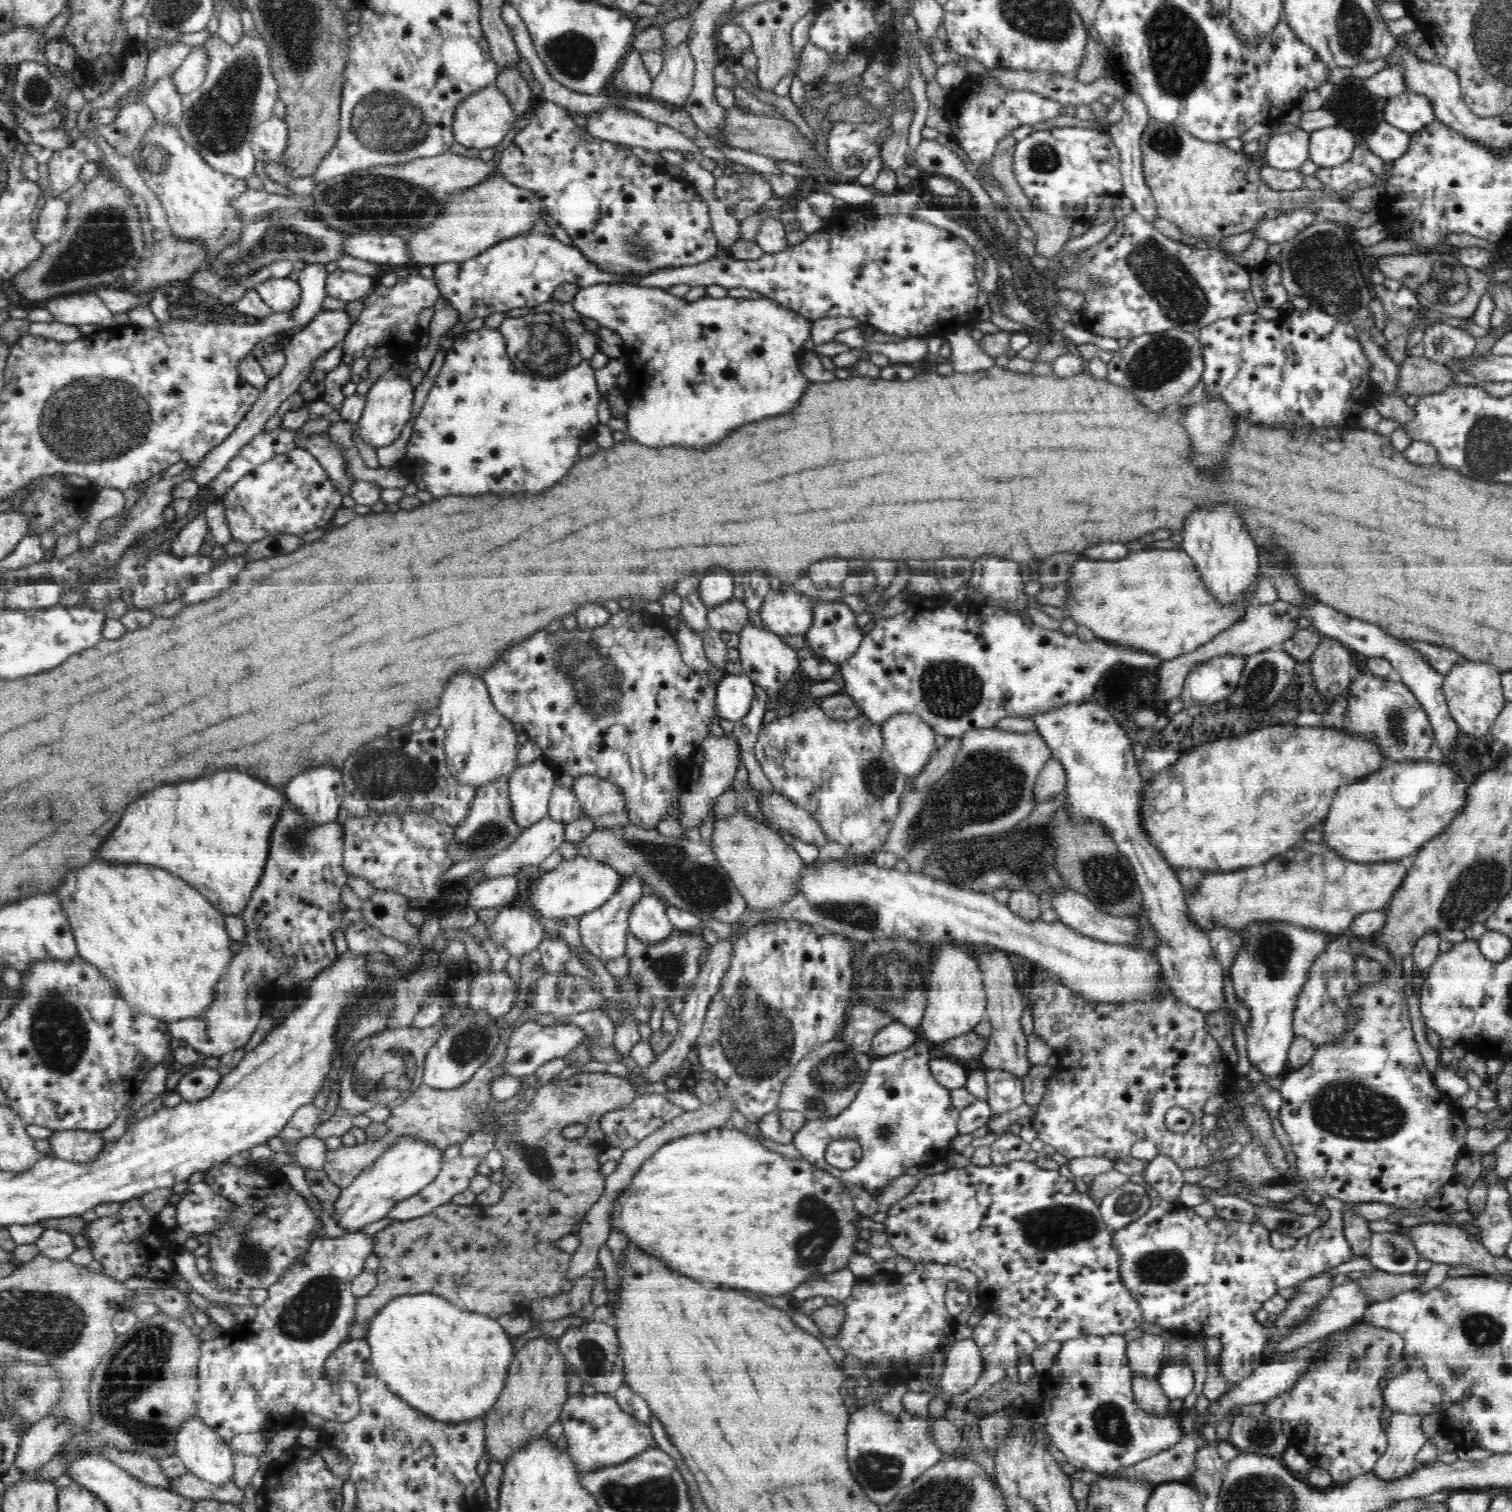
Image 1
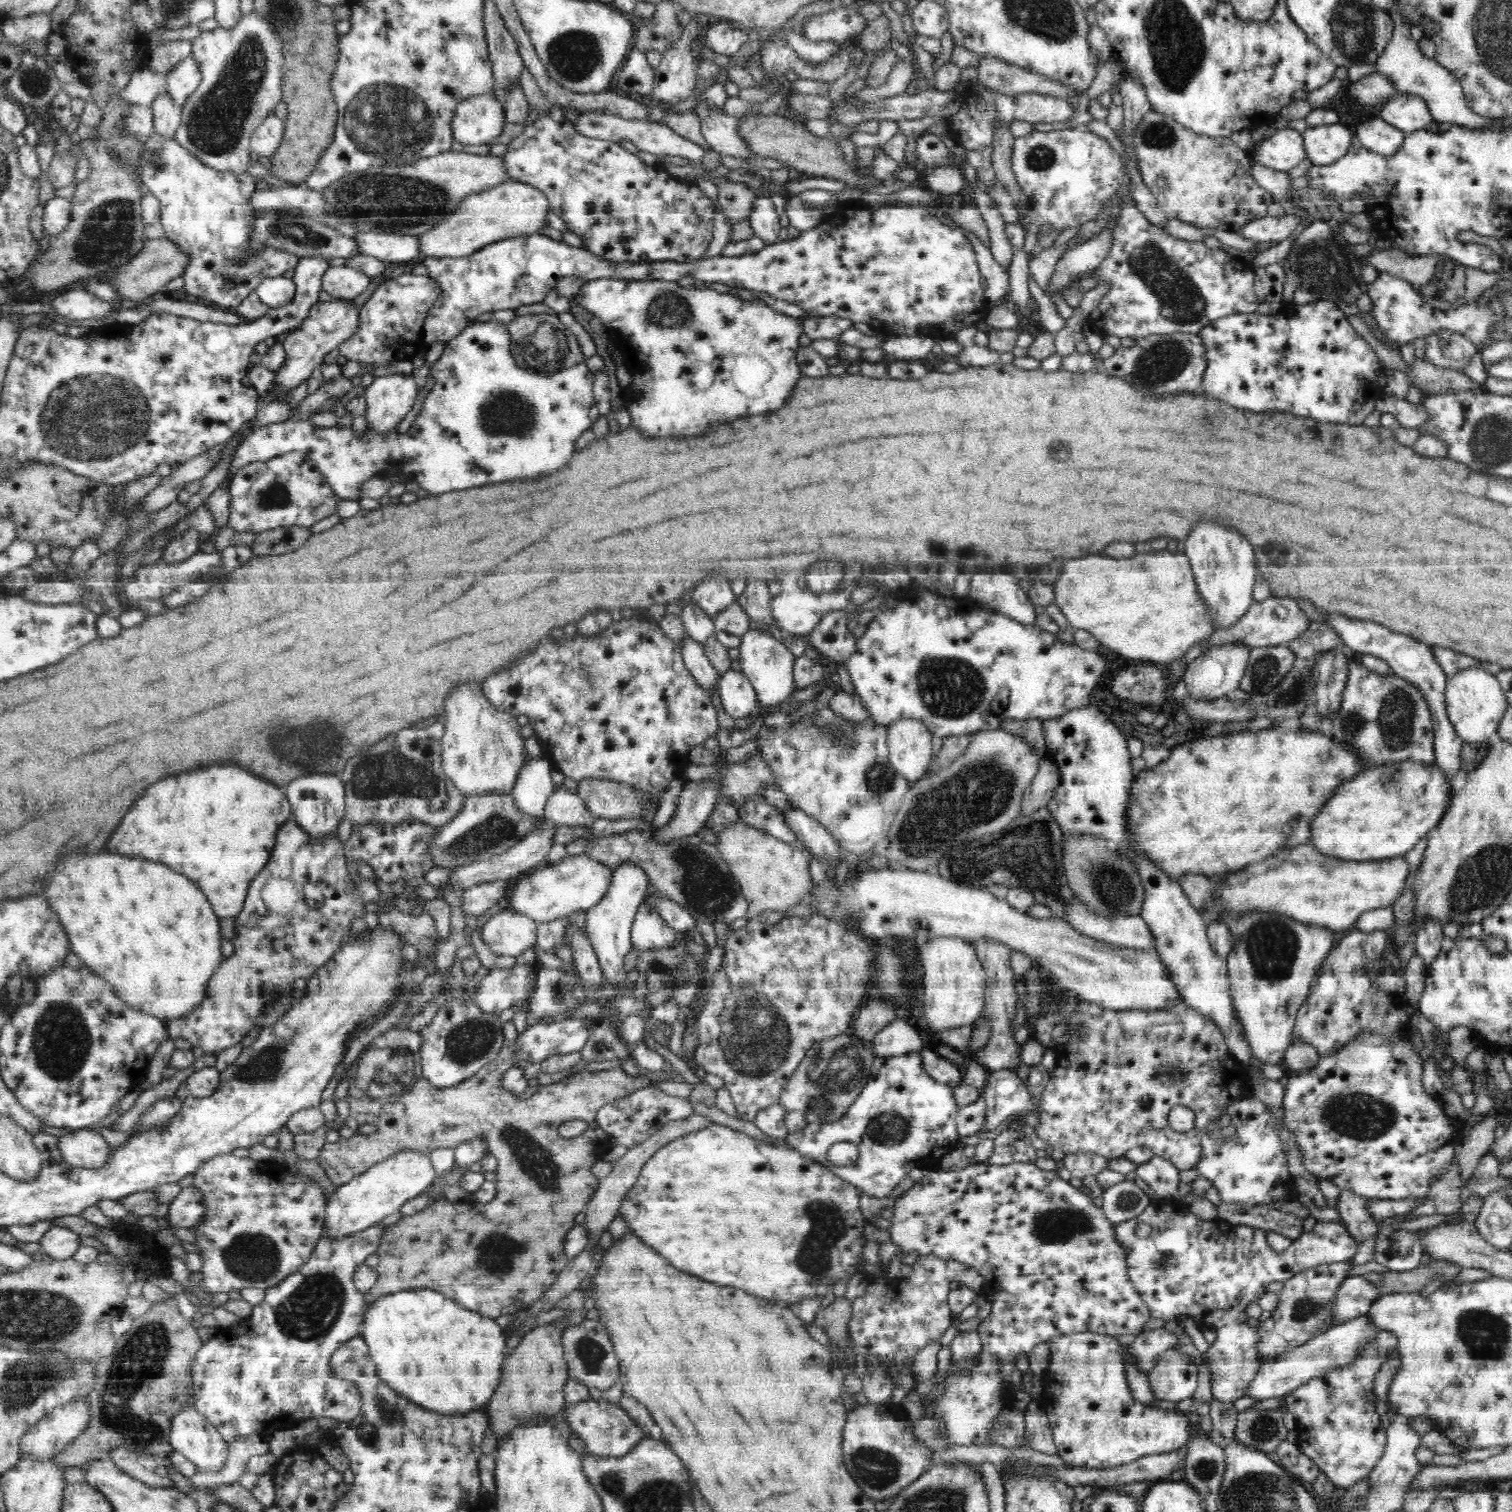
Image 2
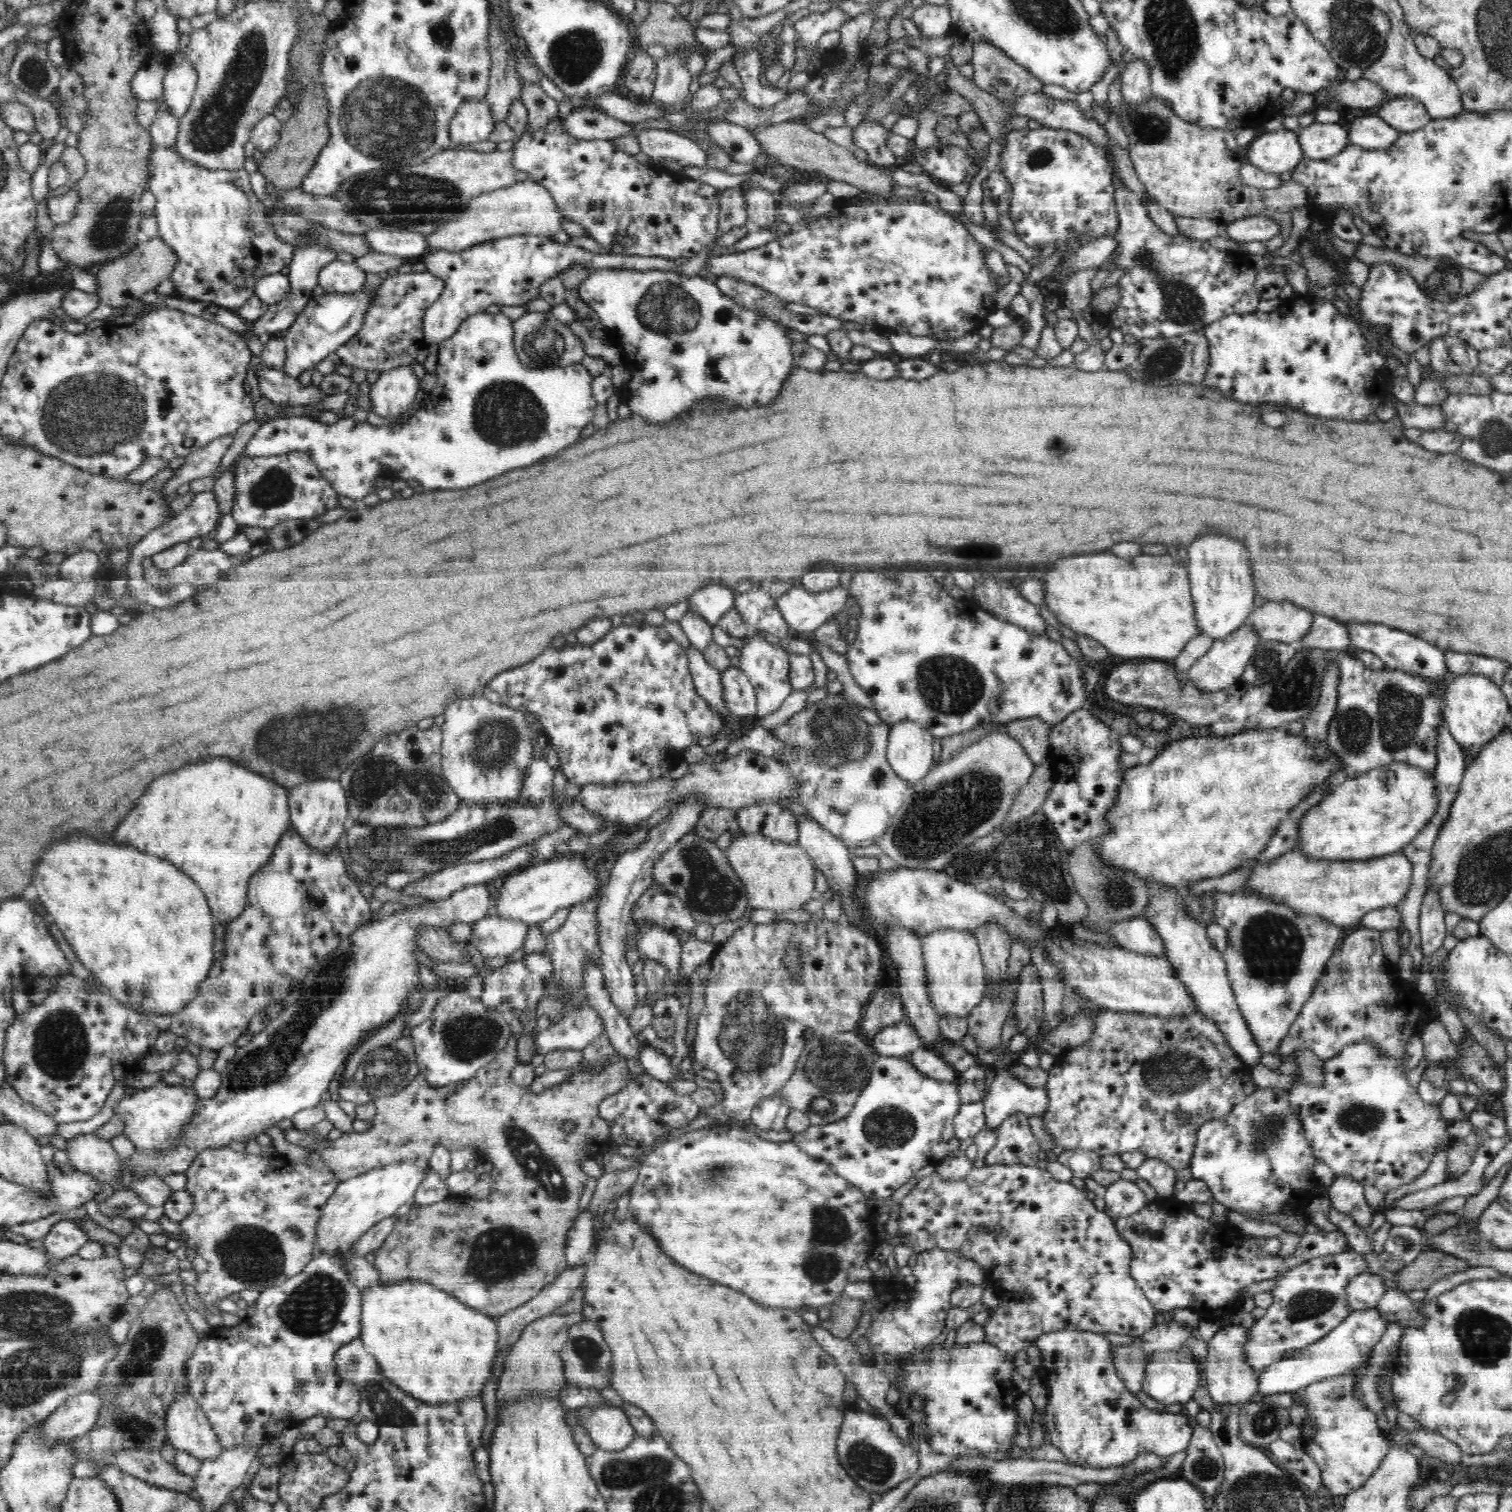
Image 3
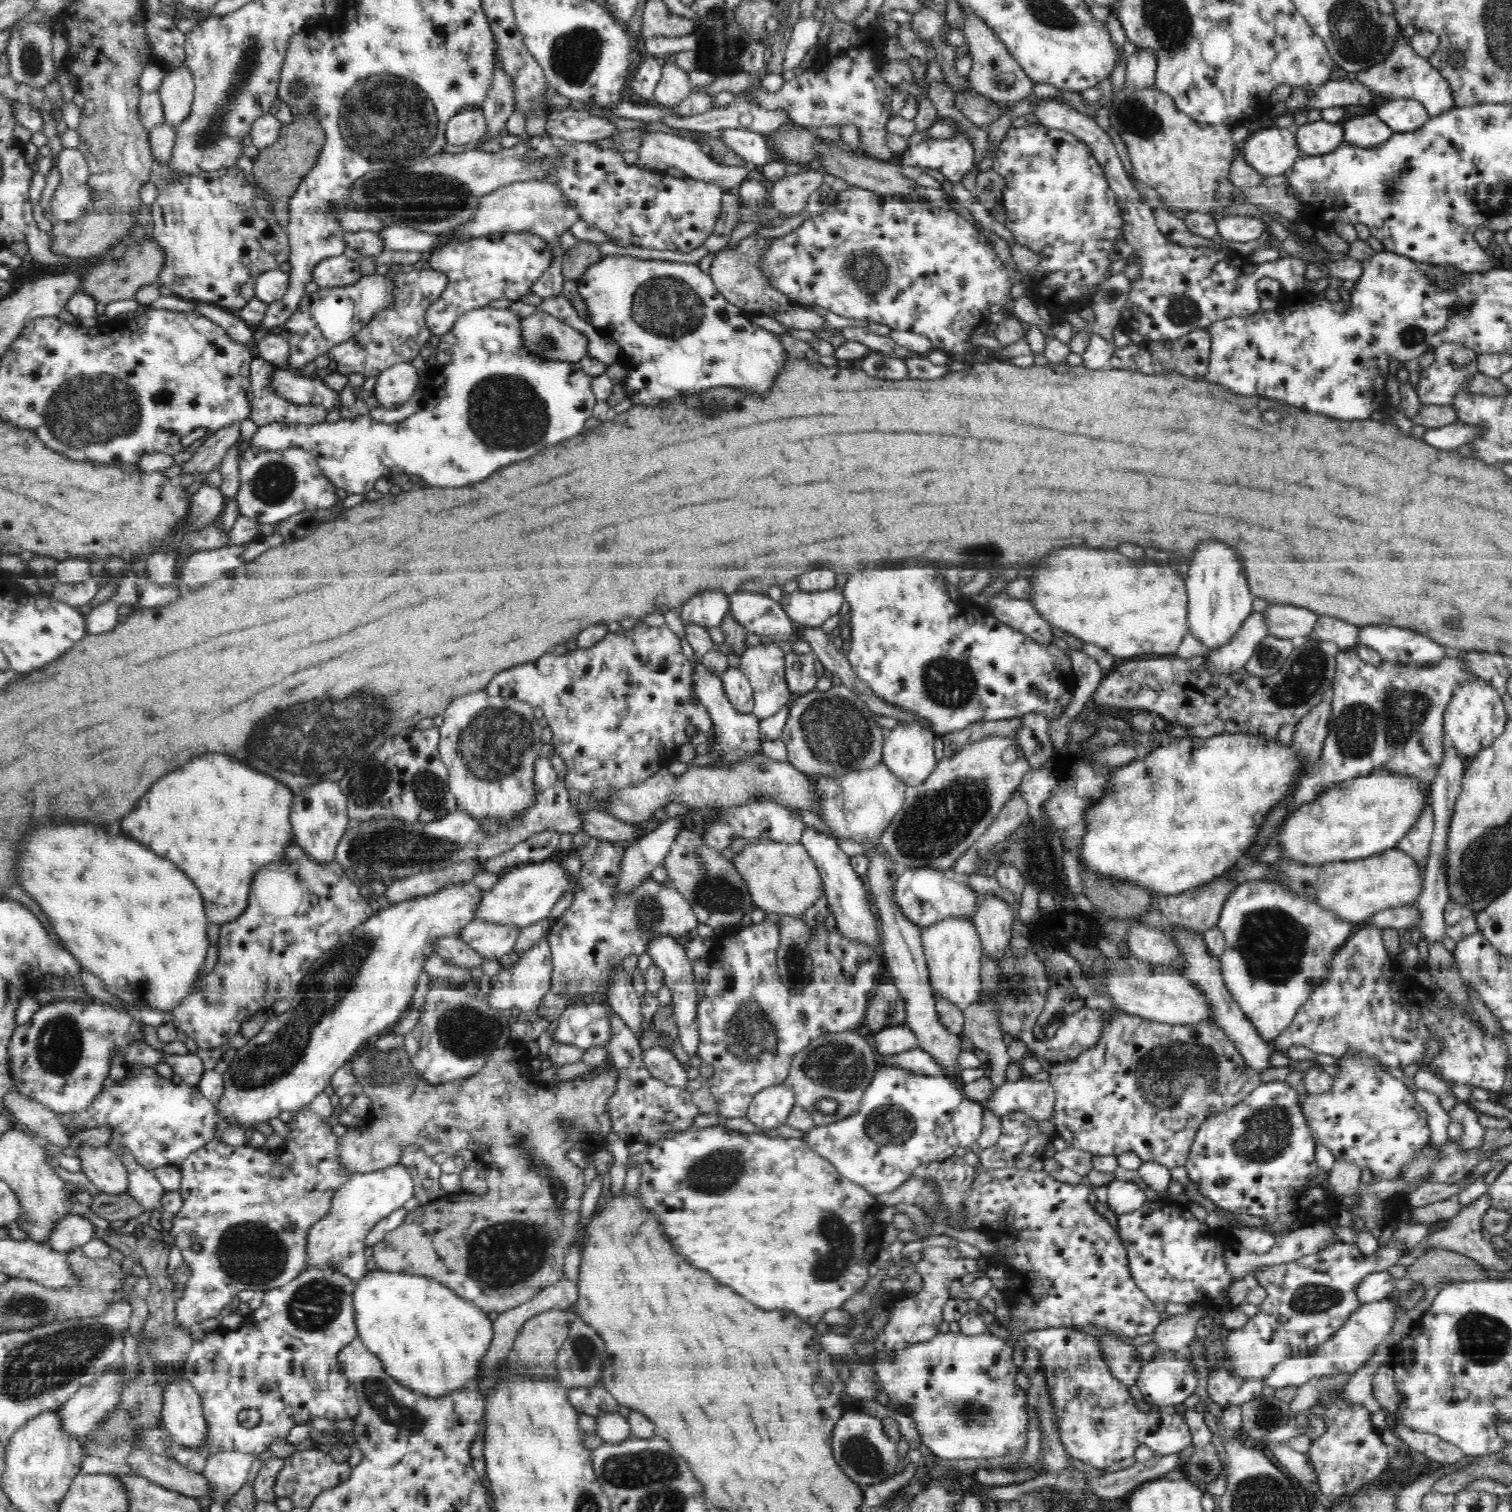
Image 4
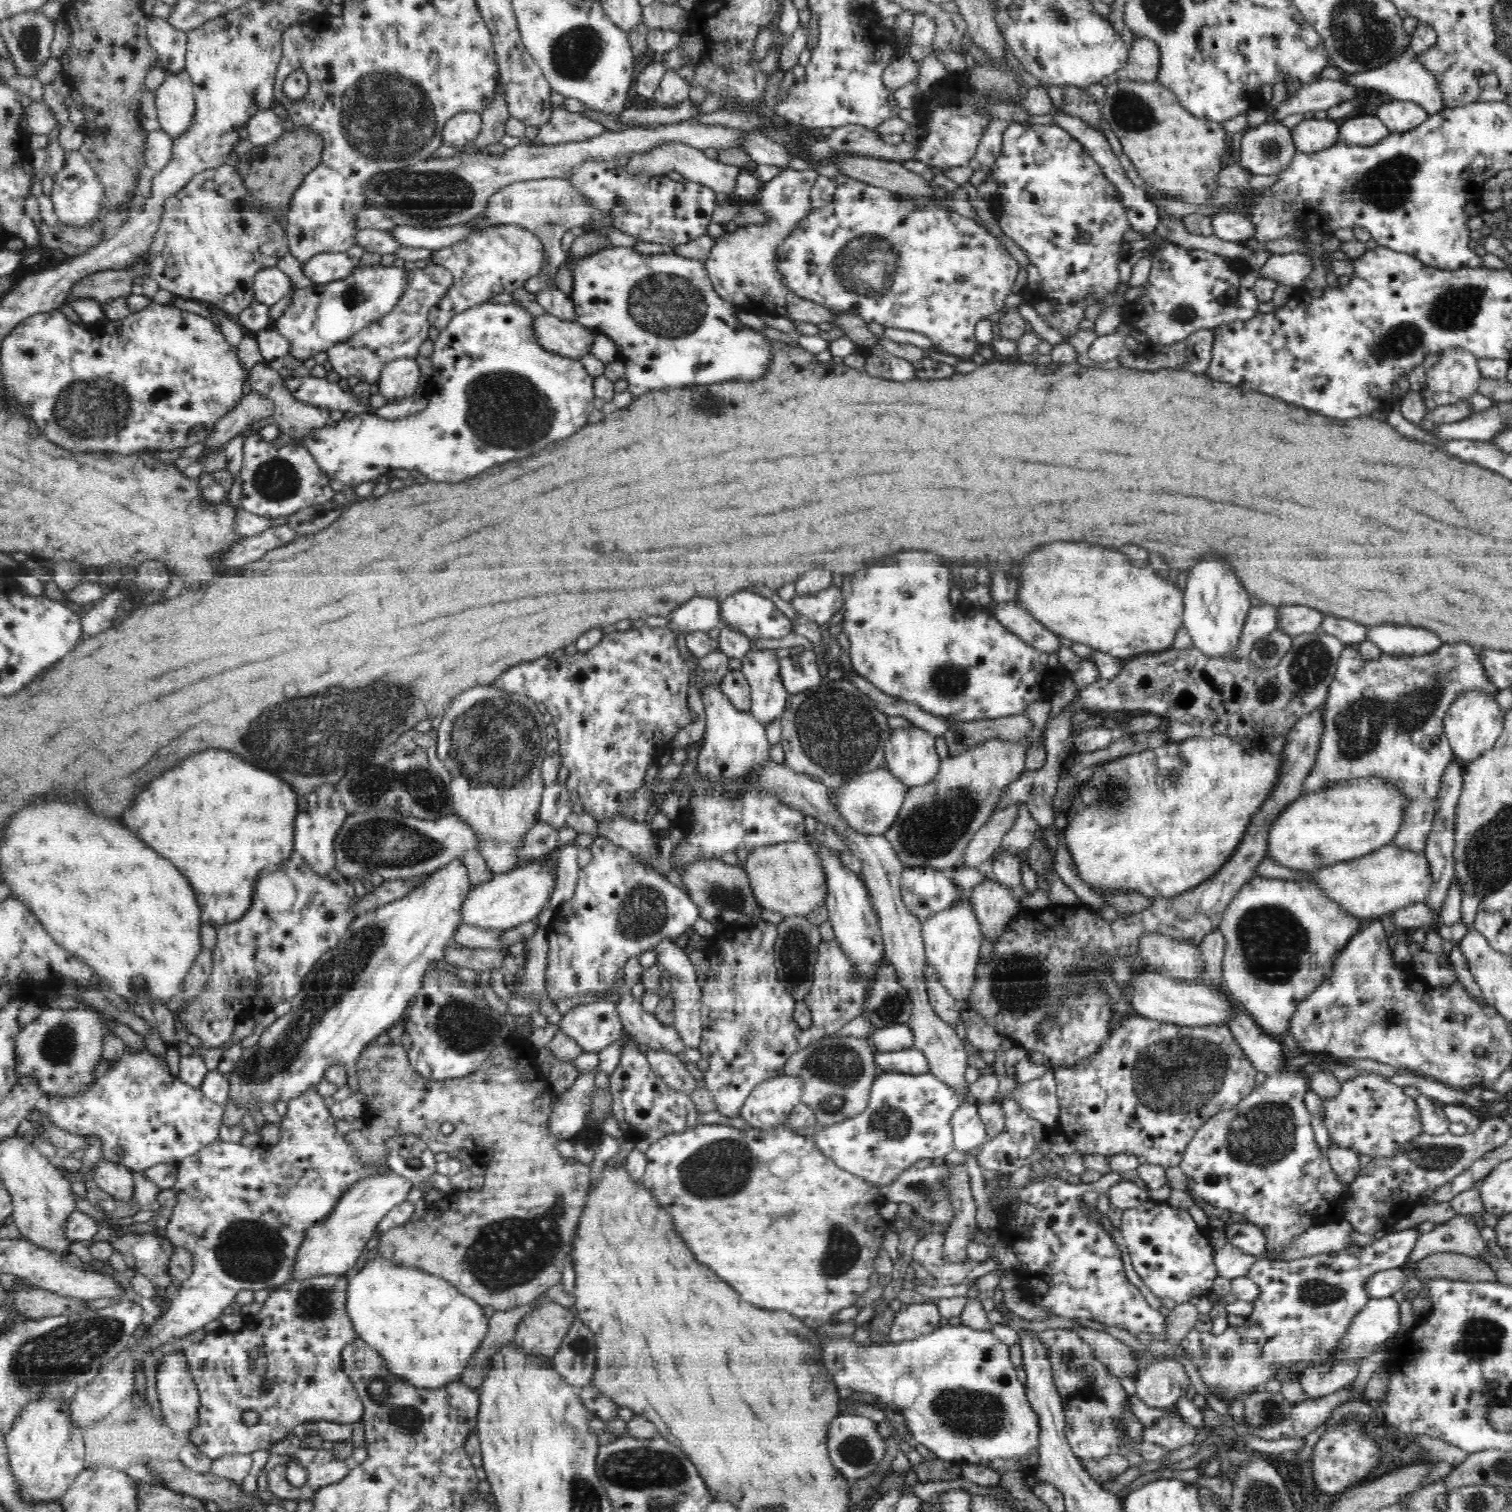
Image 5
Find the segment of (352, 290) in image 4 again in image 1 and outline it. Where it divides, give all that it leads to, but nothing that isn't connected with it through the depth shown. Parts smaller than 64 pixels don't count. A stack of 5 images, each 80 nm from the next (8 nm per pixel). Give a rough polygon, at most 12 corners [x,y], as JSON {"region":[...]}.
{"region":[[322,308],[284,346],[280,374],[260,391],[236,430],[196,462],[192,480],[216,479],[316,359],[344,340],[346,309]]}

